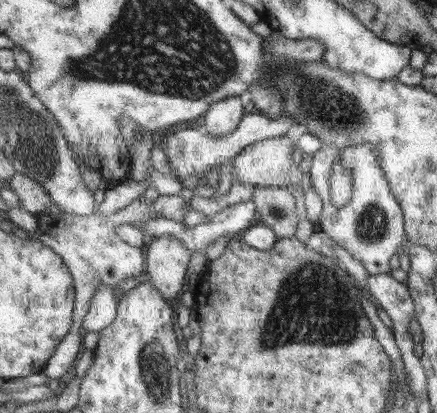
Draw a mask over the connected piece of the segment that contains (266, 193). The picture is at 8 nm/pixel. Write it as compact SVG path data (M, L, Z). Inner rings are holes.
M254 187L251 197L256 206L260 223L269 227L278 239L295 237L295 232L300 218L296 214L296 199L290 187Z

